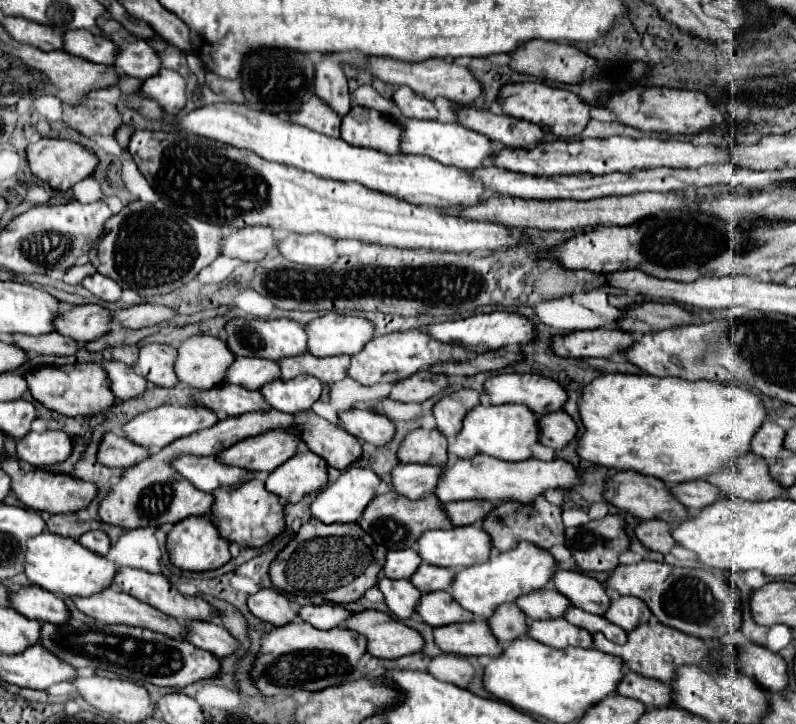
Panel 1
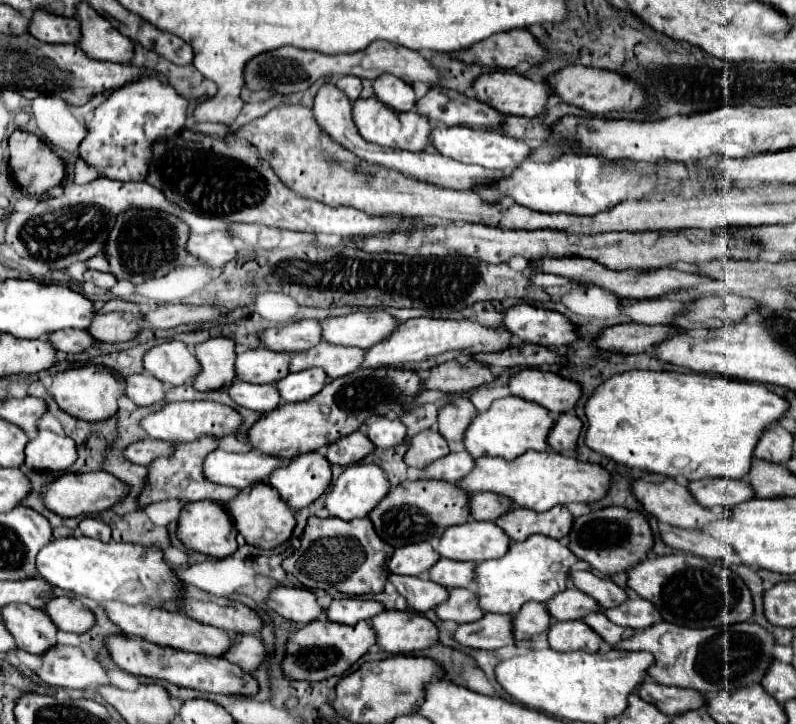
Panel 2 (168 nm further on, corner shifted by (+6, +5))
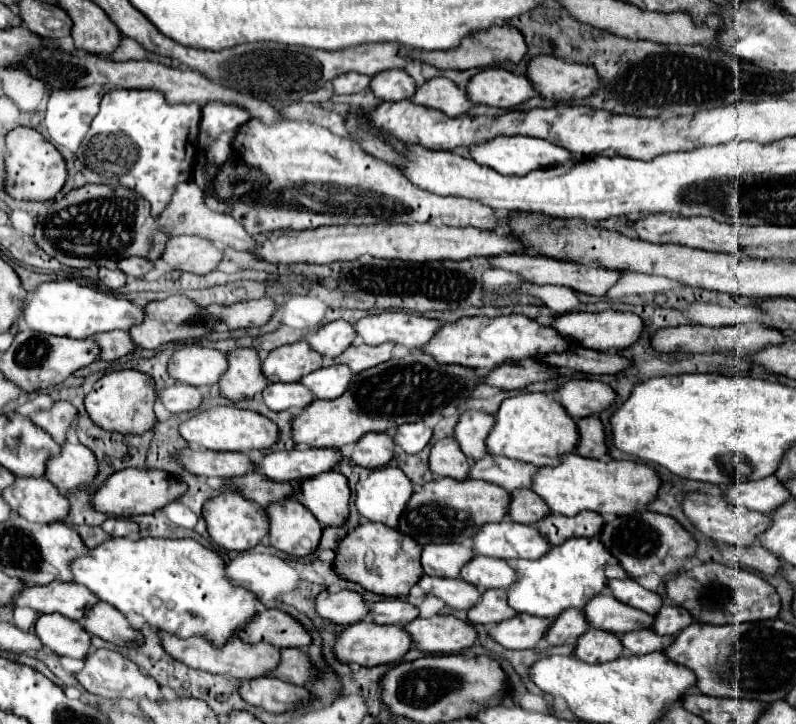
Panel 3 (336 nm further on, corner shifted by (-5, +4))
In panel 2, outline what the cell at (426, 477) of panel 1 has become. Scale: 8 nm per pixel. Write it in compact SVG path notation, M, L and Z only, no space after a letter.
M468 451L460 453L448 453L446 457L436 459L434 463L426 465L420 471L420 479L436 479L444 483L456 483L462 477L466 477L474 467L474 457L468 455Z

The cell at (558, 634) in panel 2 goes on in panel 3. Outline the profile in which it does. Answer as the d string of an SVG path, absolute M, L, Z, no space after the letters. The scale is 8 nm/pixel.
M589 628L575 646L575 656L579 656L583 662L611 662L615 658L621 658L623 652L623 644L621 638L617 634L605 632L605 630L597 630L597 628Z

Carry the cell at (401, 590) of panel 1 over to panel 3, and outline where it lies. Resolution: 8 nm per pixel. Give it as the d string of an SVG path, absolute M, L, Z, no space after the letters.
M423 576L419 580L419 586L427 594L433 594L433 596L445 600L447 606L451 606L455 610L467 610L467 608L471 608L471 604L475 604L475 600L479 600L479 596L483 594L473 584L467 584L461 578L449 580L449 578Z

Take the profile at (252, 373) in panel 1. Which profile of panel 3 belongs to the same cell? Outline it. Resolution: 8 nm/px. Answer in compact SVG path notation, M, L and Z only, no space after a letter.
M301 340L269 352L263 360L263 374L269 382L297 382L319 366L323 366L323 356Z

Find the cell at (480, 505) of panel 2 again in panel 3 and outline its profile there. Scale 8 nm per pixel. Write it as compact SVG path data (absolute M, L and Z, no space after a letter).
M515 490L511 492L511 504L509 504L509 518L523 524L533 524L535 520L543 520L543 516L549 516L551 510L543 502L541 496L537 496L533 490Z

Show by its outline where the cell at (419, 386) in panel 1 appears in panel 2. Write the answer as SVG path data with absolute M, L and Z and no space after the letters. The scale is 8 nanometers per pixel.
M460 357L460 361L456 359L432 367L422 381L424 389L444 391L444 393L468 393L470 389L490 383L492 379L494 373L486 365Z

